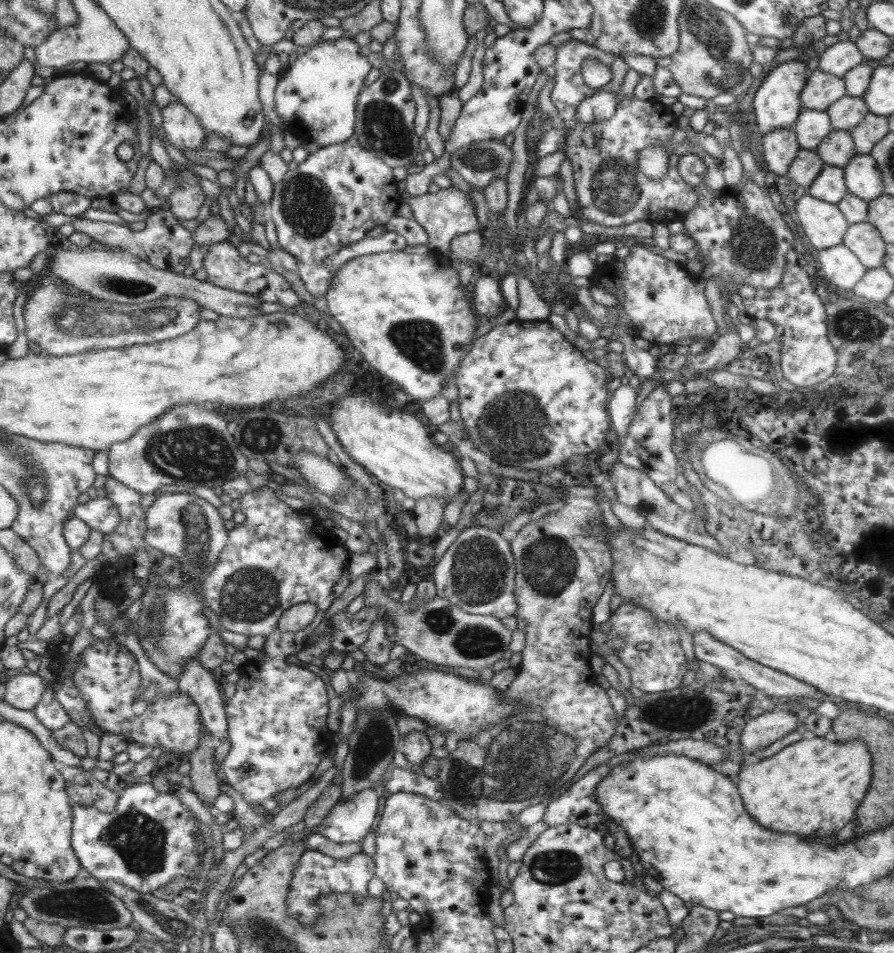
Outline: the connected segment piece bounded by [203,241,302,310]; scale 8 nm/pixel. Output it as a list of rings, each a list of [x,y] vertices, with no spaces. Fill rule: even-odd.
[[[221,241],[208,246],[208,253],[204,256],[203,267],[208,273],[206,280],[214,286],[248,293],[260,299],[261,303],[276,303],[286,308],[293,307],[296,310],[302,310],[299,305],[302,300],[282,275],[276,273],[273,269],[264,267],[261,263],[252,264],[248,262],[248,259],[242,258],[237,248],[228,242]]]

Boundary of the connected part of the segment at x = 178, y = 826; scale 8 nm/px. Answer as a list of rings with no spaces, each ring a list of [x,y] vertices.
[[[134,781],[120,793],[120,798],[112,812],[100,812],[95,806],[76,805],[71,807],[73,825],[71,845],[79,863],[100,881],[115,880],[138,892],[152,893],[161,886],[181,876],[192,876],[199,870],[197,836],[203,827],[194,813],[187,809],[172,793],[157,792],[151,783]]]

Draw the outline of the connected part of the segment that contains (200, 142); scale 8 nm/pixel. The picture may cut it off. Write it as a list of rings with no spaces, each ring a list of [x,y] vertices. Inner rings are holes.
[[[180,101],[169,102],[161,108],[163,130],[176,148],[194,150],[203,148],[208,132],[199,123],[198,117]]]

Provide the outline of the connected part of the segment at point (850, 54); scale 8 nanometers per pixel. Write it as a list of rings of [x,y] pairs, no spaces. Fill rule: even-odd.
[[[840,41],[831,44],[820,52],[818,69],[833,74],[841,79],[855,66],[865,62],[865,56],[858,50],[855,42]]]

